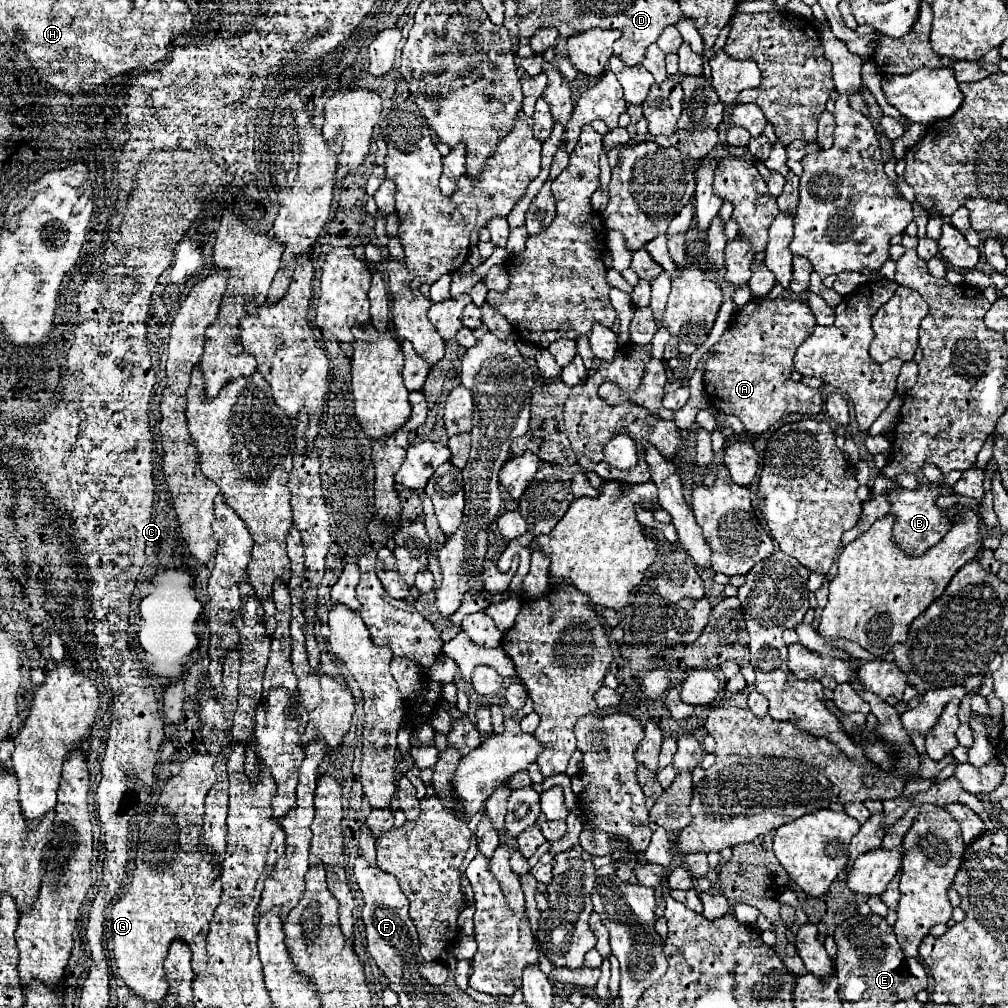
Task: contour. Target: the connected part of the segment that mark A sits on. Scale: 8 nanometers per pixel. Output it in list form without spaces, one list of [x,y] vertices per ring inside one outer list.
[[[762,297],[762,299],[750,299],[742,309],[734,309],[728,329],[722,333],[720,341],[710,349],[712,357],[708,357],[702,365],[704,393],[708,397],[708,403],[724,415],[736,415],[744,423],[746,431],[756,435],[766,433],[776,421],[780,421],[784,415],[790,413],[818,415],[822,411],[820,391],[790,379],[794,353],[804,343],[804,339],[812,333],[814,325],[816,319],[812,317],[808,303],[800,299]]]

